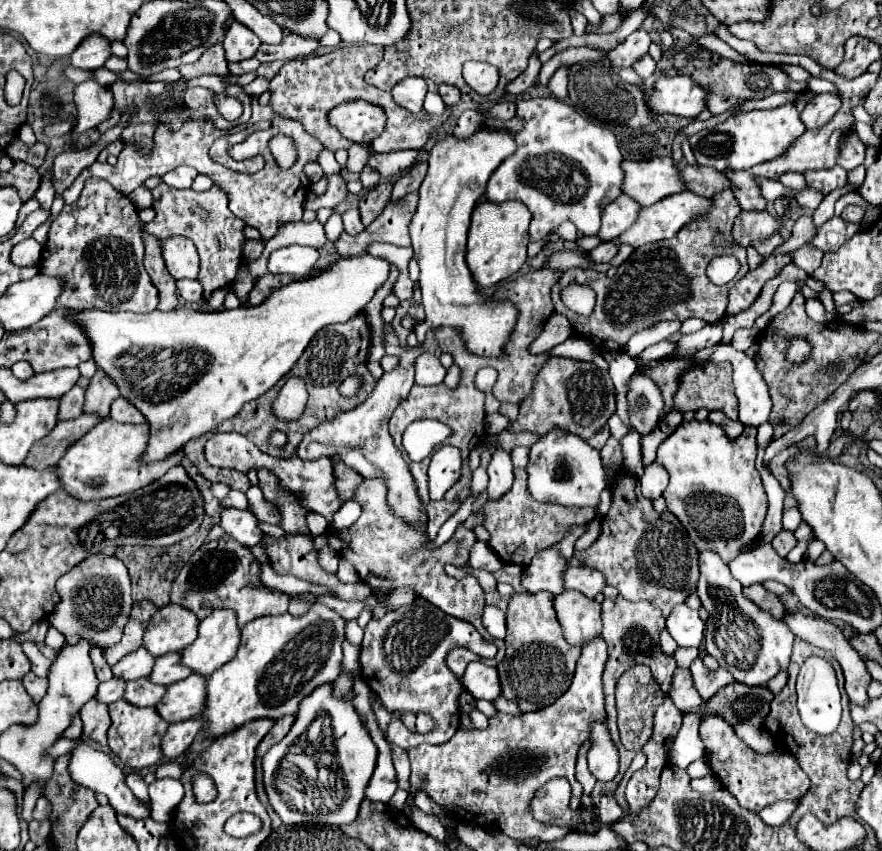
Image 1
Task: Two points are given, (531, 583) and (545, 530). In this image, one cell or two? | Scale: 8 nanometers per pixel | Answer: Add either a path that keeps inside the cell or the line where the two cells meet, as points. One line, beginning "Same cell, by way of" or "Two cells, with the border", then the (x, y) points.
Two cells, with the border (522, 569), (525, 569), (531, 563), (533, 556), (537, 552), (563, 540), (574, 527), (583, 528)

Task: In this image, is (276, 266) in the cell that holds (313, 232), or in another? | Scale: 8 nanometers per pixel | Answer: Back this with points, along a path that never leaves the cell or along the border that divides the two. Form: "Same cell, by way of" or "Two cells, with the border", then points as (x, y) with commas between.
Two cells, with the border (271, 252), (279, 248), (284, 248), (286, 247), (286, 245), (293, 244), (300, 244), (301, 246), (310, 246), (318, 249)

